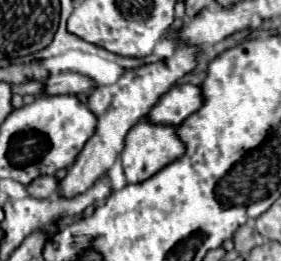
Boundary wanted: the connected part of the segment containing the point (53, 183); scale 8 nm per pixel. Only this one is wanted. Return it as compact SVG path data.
M39 176L37 180L33 180L27 190L33 198L49 198L51 194L55 194L59 188L59 178L55 176Z

